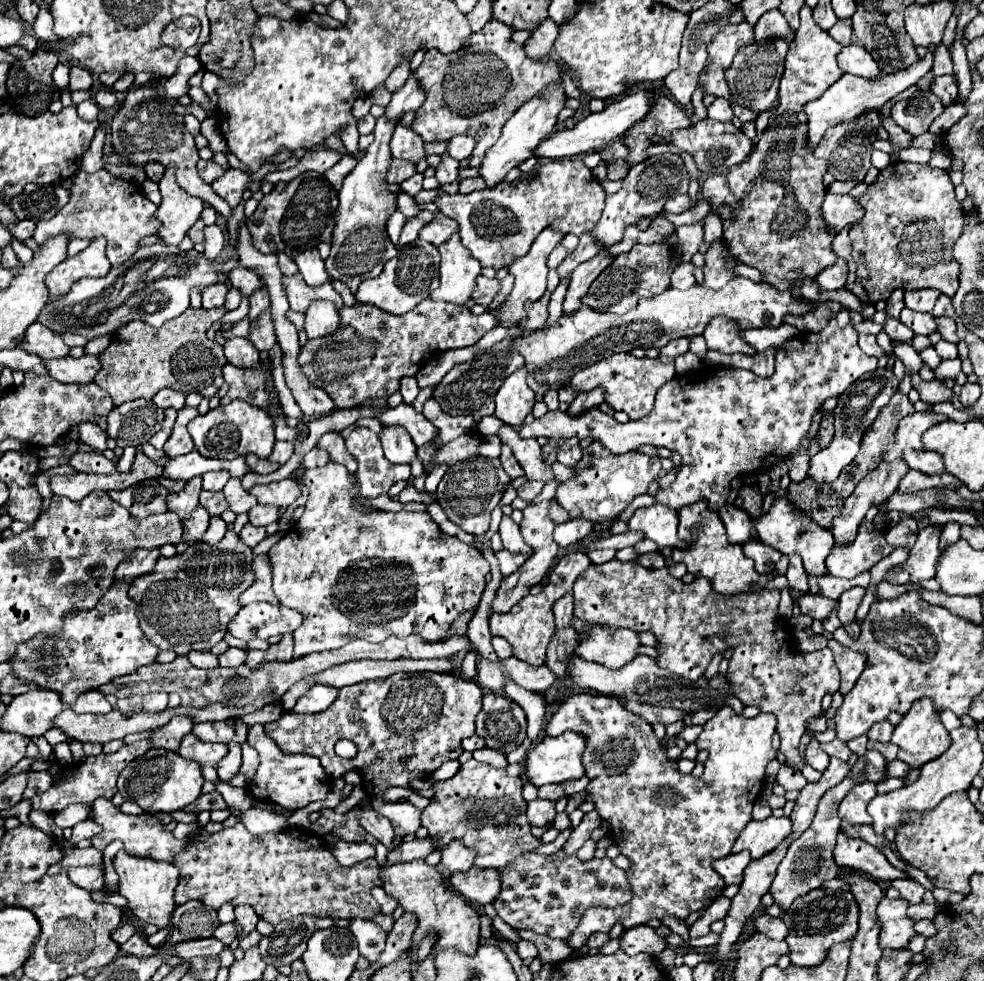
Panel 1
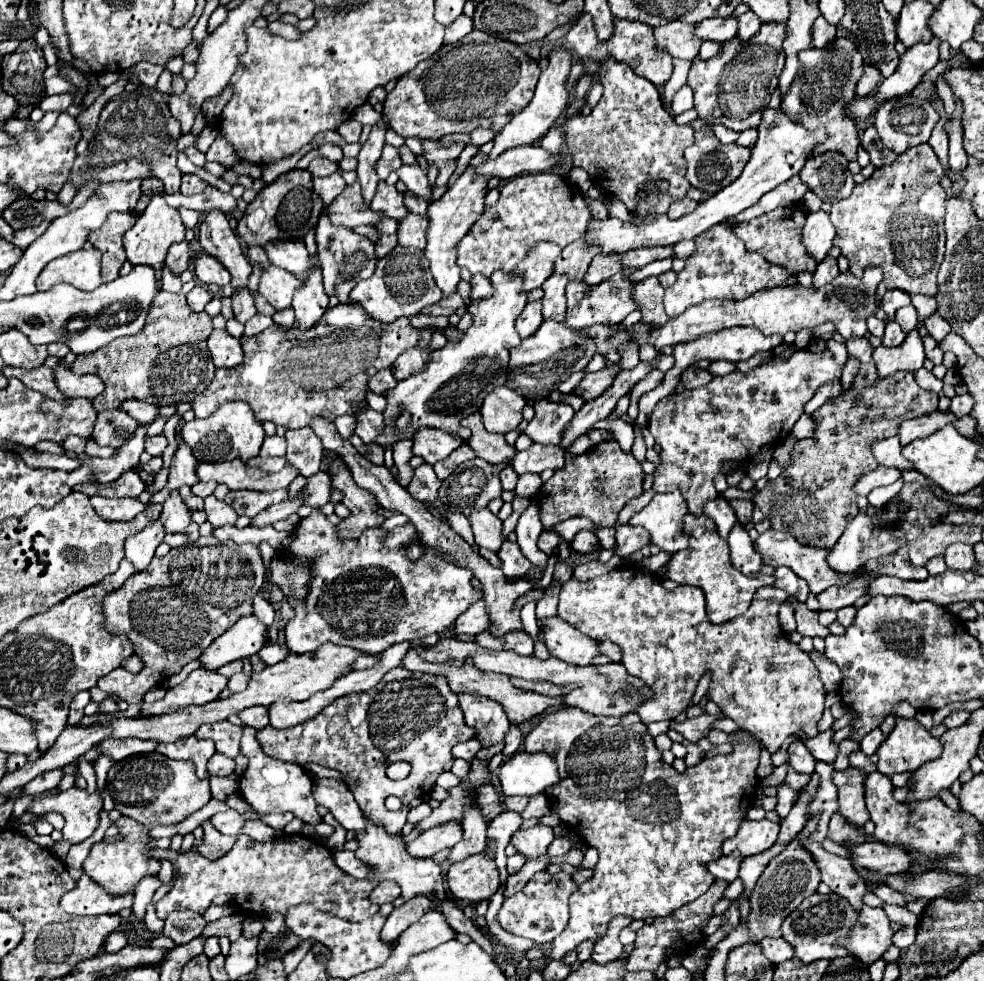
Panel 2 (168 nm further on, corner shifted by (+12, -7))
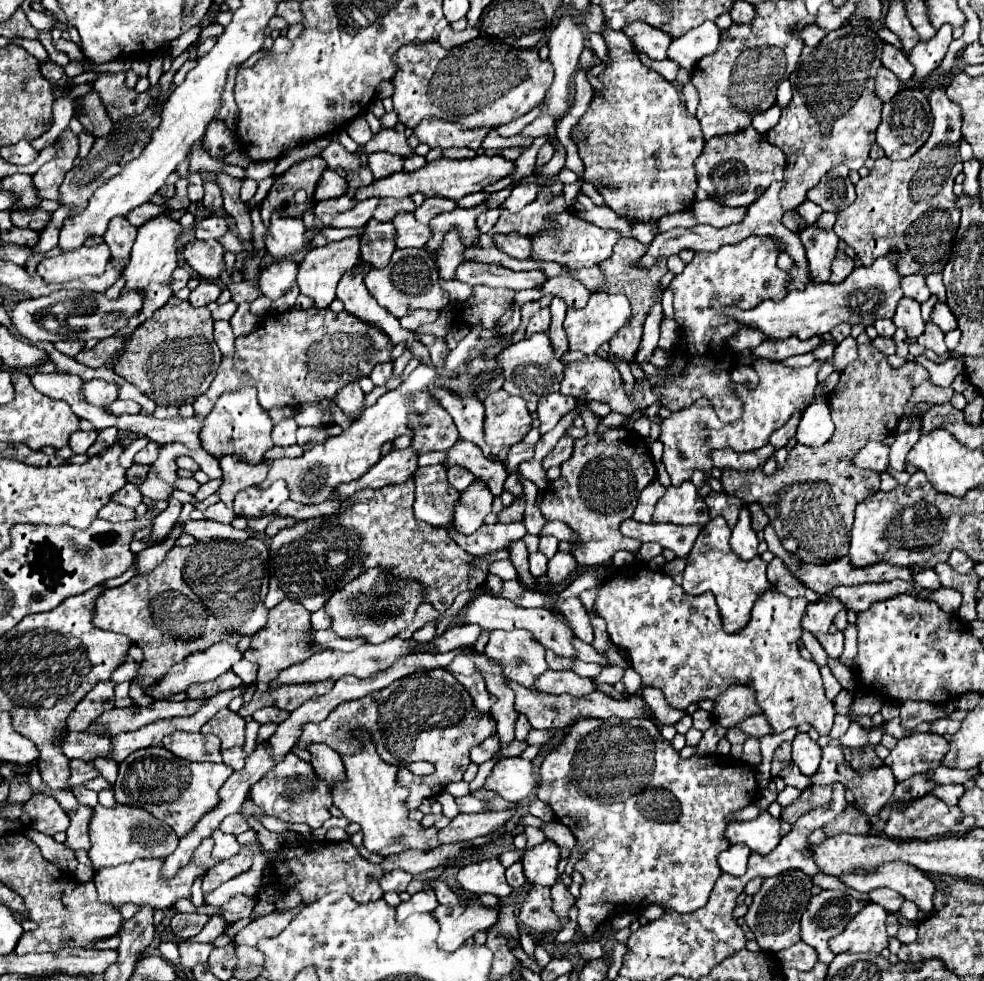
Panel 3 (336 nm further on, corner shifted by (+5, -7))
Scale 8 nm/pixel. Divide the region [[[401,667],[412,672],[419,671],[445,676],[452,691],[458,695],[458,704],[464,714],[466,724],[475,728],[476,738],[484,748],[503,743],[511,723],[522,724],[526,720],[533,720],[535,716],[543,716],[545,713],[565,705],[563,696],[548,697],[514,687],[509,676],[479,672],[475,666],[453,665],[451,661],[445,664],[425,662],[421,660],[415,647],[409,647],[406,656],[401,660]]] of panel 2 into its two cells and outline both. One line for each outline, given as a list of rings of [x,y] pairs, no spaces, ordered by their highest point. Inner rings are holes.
[[[409,647],[406,656],[401,660],[401,667],[407,668],[412,672],[435,673],[445,676],[452,691],[456,693],[466,692],[468,694],[476,694],[477,696],[485,696],[489,700],[495,700],[497,704],[501,704],[504,712],[508,715],[510,723],[522,724],[526,720],[533,720],[535,716],[543,716],[545,713],[563,707],[565,698],[563,696],[548,697],[537,692],[530,692],[513,686],[509,676],[503,676],[496,673],[479,672],[475,666],[453,665],[451,661],[445,664],[433,664],[421,660],[415,647]]]
[[[457,693],[460,710],[465,722],[475,728],[476,738],[484,748],[504,742],[511,723],[501,704],[485,696]]]

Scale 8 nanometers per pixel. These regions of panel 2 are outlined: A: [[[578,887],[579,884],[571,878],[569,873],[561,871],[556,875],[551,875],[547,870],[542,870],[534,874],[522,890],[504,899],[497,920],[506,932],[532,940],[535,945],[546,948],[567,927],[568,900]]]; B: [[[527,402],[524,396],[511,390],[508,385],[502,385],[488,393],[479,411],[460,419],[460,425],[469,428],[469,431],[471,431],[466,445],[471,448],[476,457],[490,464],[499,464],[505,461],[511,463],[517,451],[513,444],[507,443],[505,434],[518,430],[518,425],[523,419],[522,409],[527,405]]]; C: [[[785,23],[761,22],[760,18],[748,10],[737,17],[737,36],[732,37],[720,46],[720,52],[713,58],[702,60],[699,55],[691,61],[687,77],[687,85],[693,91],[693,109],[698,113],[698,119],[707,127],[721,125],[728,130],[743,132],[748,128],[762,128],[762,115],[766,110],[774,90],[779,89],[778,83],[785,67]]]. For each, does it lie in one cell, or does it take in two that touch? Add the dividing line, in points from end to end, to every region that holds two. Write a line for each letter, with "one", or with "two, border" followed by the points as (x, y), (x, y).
A: one
B: two, border (479, 411), (481, 421), (489, 431), (504, 435)
C: two, border (763, 23), (749, 39), (743, 40), (737, 36)

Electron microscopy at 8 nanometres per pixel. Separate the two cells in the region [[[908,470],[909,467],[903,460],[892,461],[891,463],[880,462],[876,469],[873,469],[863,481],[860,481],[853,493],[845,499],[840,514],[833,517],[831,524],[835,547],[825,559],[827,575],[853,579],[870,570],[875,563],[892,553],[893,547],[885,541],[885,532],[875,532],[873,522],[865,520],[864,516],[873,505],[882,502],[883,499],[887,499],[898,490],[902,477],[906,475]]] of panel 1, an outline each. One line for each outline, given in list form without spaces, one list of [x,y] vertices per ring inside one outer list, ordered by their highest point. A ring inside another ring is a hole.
[[[903,460],[892,461],[891,463],[880,462],[876,469],[873,469],[863,481],[860,481],[853,493],[845,499],[844,504],[841,506],[840,514],[837,514],[837,517],[833,517],[831,532],[837,548],[848,548],[848,545],[851,545],[856,540],[860,523],[865,520],[864,516],[867,511],[877,502],[882,502],[883,499],[893,495],[898,490],[902,477],[906,475],[908,470],[909,467]]]
[[[873,522],[860,523],[856,540],[848,548],[833,547],[825,559],[830,577],[853,579],[870,570],[875,563],[892,553],[893,547],[885,541],[885,532],[875,532]]]

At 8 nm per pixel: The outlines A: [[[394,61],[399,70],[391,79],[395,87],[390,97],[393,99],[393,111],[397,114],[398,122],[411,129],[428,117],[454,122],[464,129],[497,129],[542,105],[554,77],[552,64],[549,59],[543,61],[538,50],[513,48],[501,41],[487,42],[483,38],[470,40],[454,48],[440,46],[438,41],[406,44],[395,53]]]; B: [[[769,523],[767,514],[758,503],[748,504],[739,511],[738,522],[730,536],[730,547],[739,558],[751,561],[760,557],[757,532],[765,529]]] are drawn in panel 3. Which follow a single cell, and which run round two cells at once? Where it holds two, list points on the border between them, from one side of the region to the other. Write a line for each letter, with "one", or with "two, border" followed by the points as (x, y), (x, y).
A: one
B: two, border (746, 506), (750, 515), (750, 525), (756, 533)

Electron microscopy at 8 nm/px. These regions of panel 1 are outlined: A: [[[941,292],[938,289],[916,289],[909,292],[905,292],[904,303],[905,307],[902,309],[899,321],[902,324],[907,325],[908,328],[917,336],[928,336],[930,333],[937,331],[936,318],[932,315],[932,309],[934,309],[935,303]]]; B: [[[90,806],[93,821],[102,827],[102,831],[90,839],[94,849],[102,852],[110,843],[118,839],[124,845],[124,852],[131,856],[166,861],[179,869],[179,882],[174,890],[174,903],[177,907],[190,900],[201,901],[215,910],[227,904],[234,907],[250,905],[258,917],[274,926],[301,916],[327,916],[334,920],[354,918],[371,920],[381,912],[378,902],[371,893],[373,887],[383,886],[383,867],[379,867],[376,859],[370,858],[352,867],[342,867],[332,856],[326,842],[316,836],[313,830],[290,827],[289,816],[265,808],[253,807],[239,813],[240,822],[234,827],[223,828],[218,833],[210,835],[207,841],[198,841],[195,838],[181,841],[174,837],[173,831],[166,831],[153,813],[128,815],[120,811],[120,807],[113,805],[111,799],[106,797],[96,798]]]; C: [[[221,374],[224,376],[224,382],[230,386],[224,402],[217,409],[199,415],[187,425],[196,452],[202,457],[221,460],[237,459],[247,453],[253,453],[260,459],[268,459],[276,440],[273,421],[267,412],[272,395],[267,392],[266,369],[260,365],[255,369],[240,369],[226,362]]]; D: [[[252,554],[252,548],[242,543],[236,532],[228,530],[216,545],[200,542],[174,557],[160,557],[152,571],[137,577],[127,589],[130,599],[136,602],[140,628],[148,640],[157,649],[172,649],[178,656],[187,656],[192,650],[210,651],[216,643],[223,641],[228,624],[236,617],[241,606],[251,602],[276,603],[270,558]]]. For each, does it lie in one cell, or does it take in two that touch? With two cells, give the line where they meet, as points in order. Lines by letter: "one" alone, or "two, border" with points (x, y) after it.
A: two, border (905, 305), (907, 308), (931, 312)
B: two, border (240, 822), (253, 834), (284, 830), (290, 827)
C: two, border (223, 402), (240, 398), (266, 410)
D: two, border (254, 556), (250, 564), (252, 580), (238, 596), (238, 602), (241, 605)

